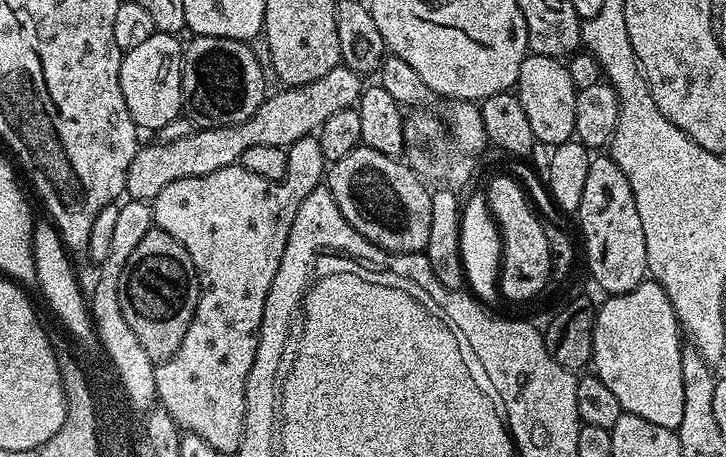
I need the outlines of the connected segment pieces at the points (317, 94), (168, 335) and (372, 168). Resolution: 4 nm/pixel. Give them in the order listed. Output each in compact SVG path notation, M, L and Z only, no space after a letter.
M337 66L330 74L322 74L309 84L284 86L269 95L258 106L258 110L246 122L226 126L225 128L201 127L194 130L186 138L178 138L178 142L162 144L153 142L137 147L134 158L130 162L130 170L126 174L124 191L131 199L156 199L166 186L178 182L180 178L198 178L202 174L214 174L214 170L222 170L231 164L238 164L242 154L250 150L250 146L278 146L285 150L299 144L304 136L319 133L326 118L338 114L338 110L353 107L360 99L362 76L352 69Z
M154 226L130 254L119 279L122 314L153 363L161 364L177 352L199 297L200 283L189 252L172 235Z
M366 147L350 150L341 160L335 161L327 169L326 186L332 191L334 202L354 230L362 234L378 247L388 252L423 252L426 242L430 242L430 202L432 192L424 189L425 181L416 175L413 168L408 167L403 159L378 154L378 150Z

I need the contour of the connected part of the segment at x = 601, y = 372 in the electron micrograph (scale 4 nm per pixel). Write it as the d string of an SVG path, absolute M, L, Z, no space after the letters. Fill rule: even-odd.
M646 278L634 286L634 290L608 296L605 301L604 305L596 308L590 361L594 375L606 382L623 411L638 414L638 418L646 418L646 422L654 422L654 426L666 426L673 430L679 428L682 422L682 354L685 345L680 344L682 329L666 290L662 290L655 280Z

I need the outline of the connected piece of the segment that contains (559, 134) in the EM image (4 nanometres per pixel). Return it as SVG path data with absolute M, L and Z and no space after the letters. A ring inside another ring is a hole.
M535 54L525 56L514 91L522 102L522 110L526 110L530 130L534 130L534 138L541 145L565 144L567 140L575 137L574 104L578 89L574 86L574 82L570 82L568 65L563 59Z

